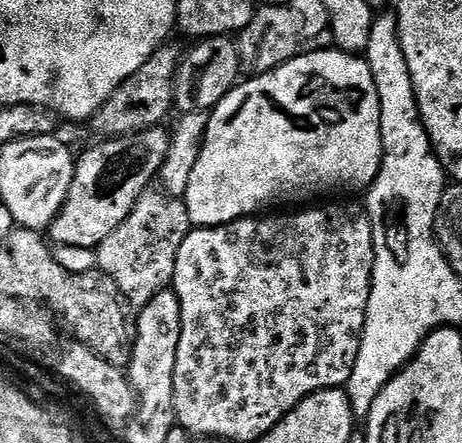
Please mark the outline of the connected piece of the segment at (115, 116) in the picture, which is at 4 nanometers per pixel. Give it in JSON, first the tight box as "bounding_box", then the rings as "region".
{"bounding_box":[88,42,183,137],"region":[[[167,42],[157,48],[152,58],[148,58],[148,62],[144,62],[144,66],[140,66],[132,78],[124,81],[89,121],[88,127],[98,135],[95,137],[131,136],[134,132],[157,129],[161,125],[158,123],[169,114],[170,108],[172,112],[175,107],[174,79],[183,55],[183,49],[178,49],[174,42]]]}

